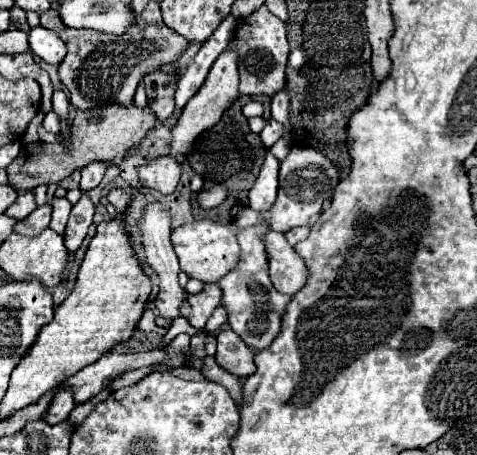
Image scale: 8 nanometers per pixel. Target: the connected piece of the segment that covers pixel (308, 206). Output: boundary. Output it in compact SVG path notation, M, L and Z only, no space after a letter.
M292 147L288 157L280 163L280 191L274 207L270 211L256 212L246 206L237 214L234 222L240 228L265 222L274 231L280 231L280 233L286 233L300 225L308 225L312 215L322 213L324 201L332 197L338 181L340 177L338 177L336 163L332 163L322 151L314 147Z

